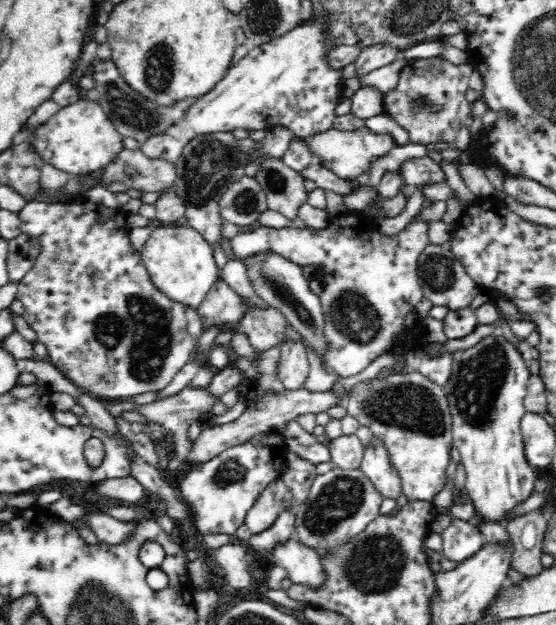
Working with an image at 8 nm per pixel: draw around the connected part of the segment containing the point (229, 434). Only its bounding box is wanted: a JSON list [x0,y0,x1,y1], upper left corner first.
[184,388,342,463]

